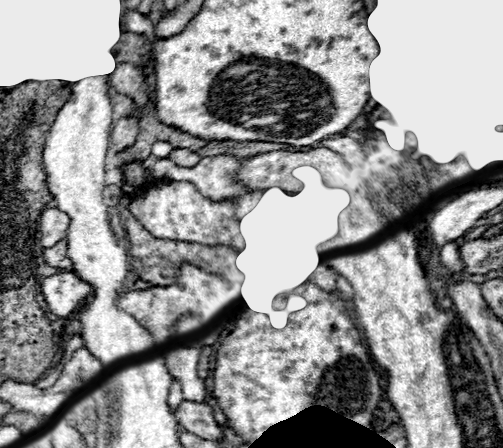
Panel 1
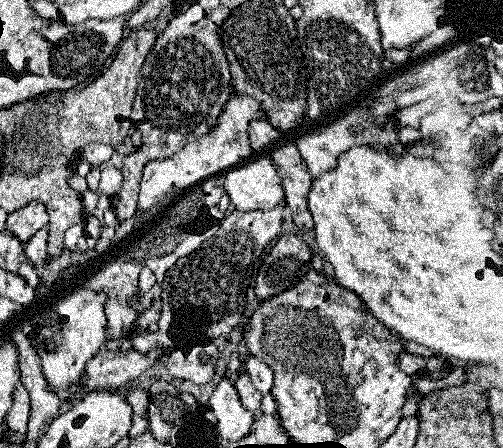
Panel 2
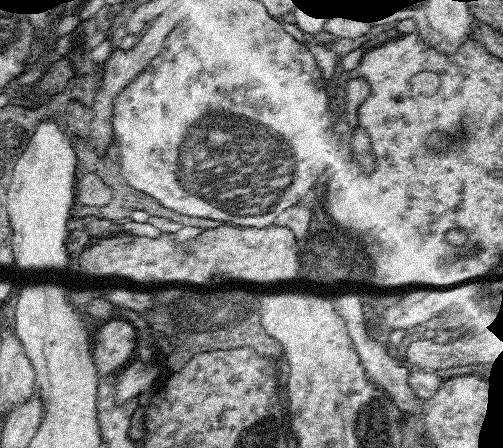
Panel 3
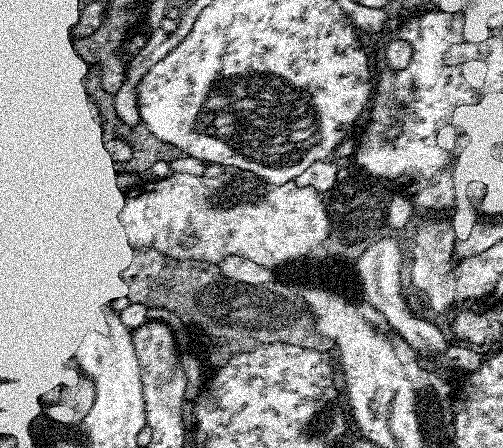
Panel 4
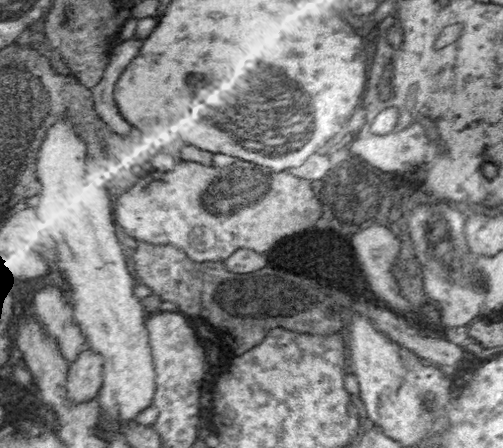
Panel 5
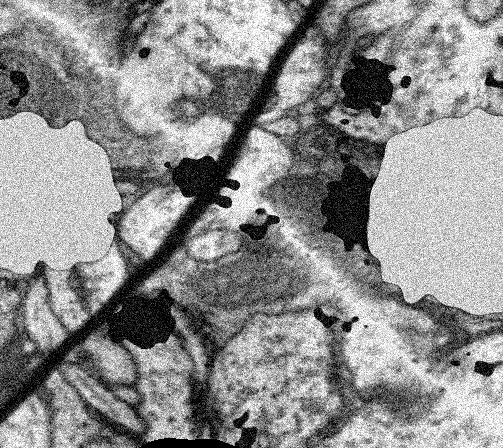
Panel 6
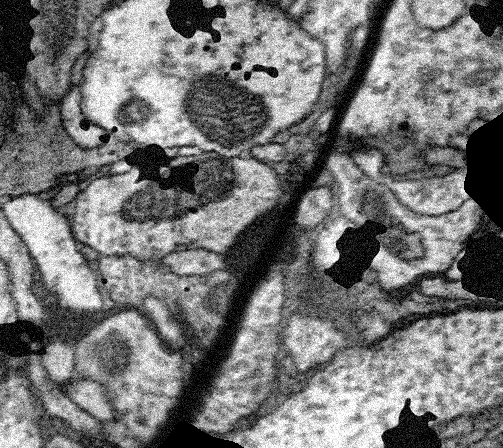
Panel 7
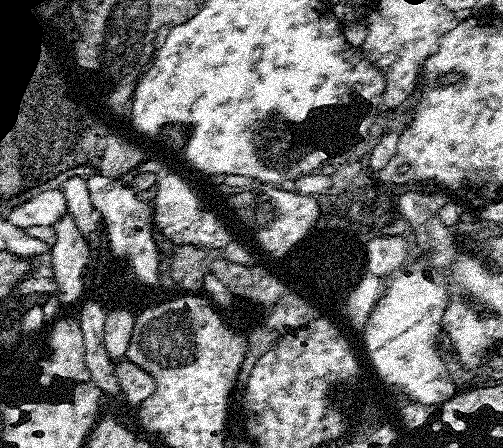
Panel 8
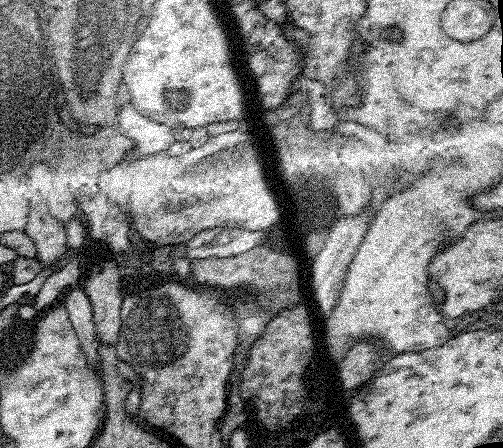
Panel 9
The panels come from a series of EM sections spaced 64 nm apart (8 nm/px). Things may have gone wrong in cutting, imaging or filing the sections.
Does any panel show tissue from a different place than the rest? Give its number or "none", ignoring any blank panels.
2

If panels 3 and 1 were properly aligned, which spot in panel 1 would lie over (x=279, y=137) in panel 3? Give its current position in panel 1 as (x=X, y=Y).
(x=315, y=74)

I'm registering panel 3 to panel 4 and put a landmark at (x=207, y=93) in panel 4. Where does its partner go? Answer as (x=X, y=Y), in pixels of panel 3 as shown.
(x=182, y=137)

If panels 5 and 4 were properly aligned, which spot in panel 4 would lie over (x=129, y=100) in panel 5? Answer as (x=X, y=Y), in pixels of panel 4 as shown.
(x=145, y=103)

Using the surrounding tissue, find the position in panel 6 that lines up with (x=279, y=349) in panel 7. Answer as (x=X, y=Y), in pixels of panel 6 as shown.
(x=340, y=366)

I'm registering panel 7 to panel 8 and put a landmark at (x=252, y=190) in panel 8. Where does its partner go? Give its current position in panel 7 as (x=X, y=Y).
(x=208, y=158)

